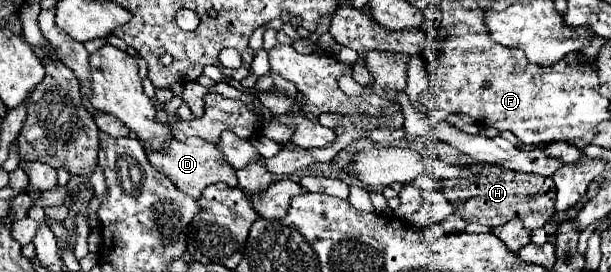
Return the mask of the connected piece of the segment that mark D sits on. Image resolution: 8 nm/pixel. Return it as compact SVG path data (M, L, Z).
M189 137L183 143L173 139L167 147L167 153L157 153L149 147L145 147L145 151L147 159L157 171L167 175L175 187L179 187L181 191L185 191L195 199L199 199L203 189L213 183L227 183L229 187L237 187L237 171L227 163L227 159L223 159L223 151L219 151L215 143L207 143L199 137Z

